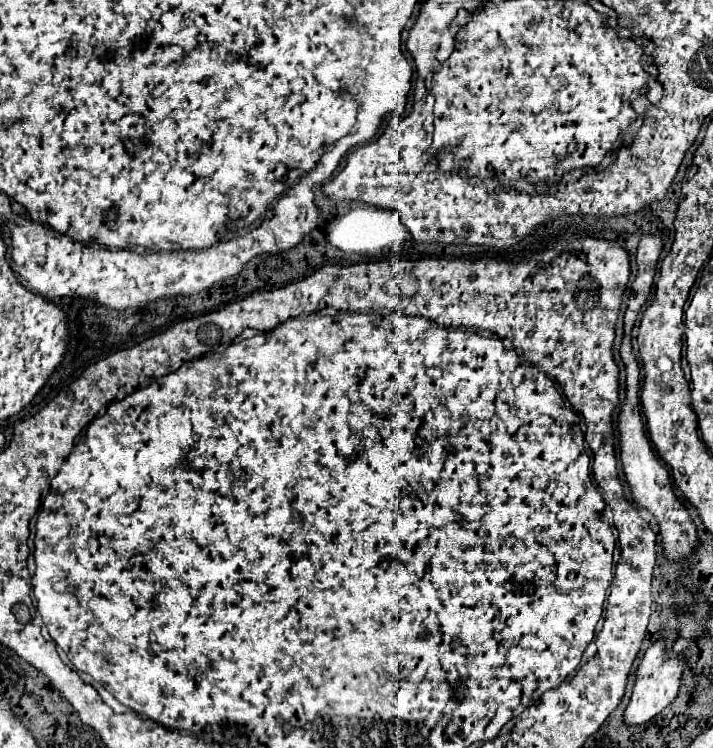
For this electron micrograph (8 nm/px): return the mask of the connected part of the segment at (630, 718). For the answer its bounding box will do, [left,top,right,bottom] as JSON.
[624,642,684,726]

